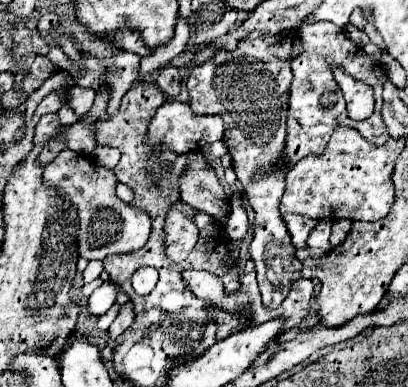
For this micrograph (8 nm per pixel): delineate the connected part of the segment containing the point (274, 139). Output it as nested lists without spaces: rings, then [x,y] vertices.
[[[298,30],[278,34],[246,34],[236,50],[218,50],[204,64],[192,68],[186,82],[190,94],[190,108],[194,114],[220,116],[224,122],[224,144],[232,158],[232,168],[246,190],[248,204],[256,212],[254,238],[250,254],[256,264],[256,278],[262,294],[262,304],[268,310],[278,308],[288,296],[292,280],[300,278],[300,260],[294,256],[296,248],[290,242],[284,220],[280,218],[278,202],[284,192],[286,168],[282,168],[282,150],[286,136],[288,92],[292,82],[290,60],[302,52]]]

